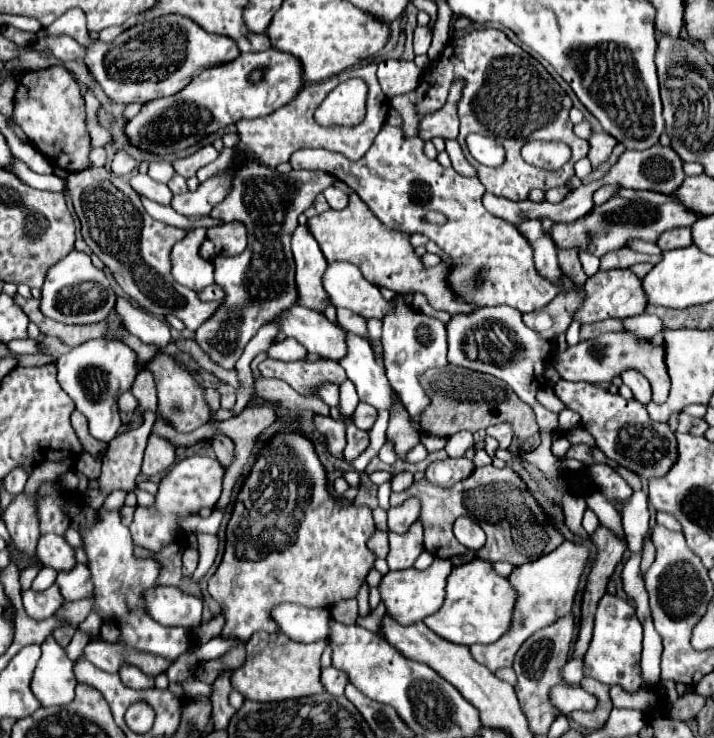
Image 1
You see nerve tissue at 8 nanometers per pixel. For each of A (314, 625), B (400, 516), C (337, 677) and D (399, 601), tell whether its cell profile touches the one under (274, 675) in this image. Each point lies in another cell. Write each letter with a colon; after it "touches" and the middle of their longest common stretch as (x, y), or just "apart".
A: touches (301, 641)
B: apart
C: touches (321, 681)
D: apart

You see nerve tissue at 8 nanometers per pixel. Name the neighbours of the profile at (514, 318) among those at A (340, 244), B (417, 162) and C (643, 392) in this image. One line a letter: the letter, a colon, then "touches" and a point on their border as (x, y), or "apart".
A: touches (466, 314)
B: touches (504, 304)
C: apart

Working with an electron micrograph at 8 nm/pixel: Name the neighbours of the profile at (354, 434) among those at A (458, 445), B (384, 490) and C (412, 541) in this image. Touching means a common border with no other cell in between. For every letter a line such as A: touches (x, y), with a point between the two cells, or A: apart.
A: apart
B: apart
C: apart

